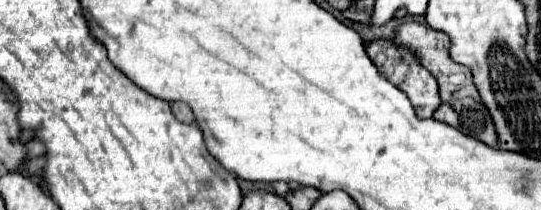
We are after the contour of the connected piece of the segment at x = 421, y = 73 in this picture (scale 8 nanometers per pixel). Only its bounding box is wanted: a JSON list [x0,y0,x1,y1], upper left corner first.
[365,39,441,119]

